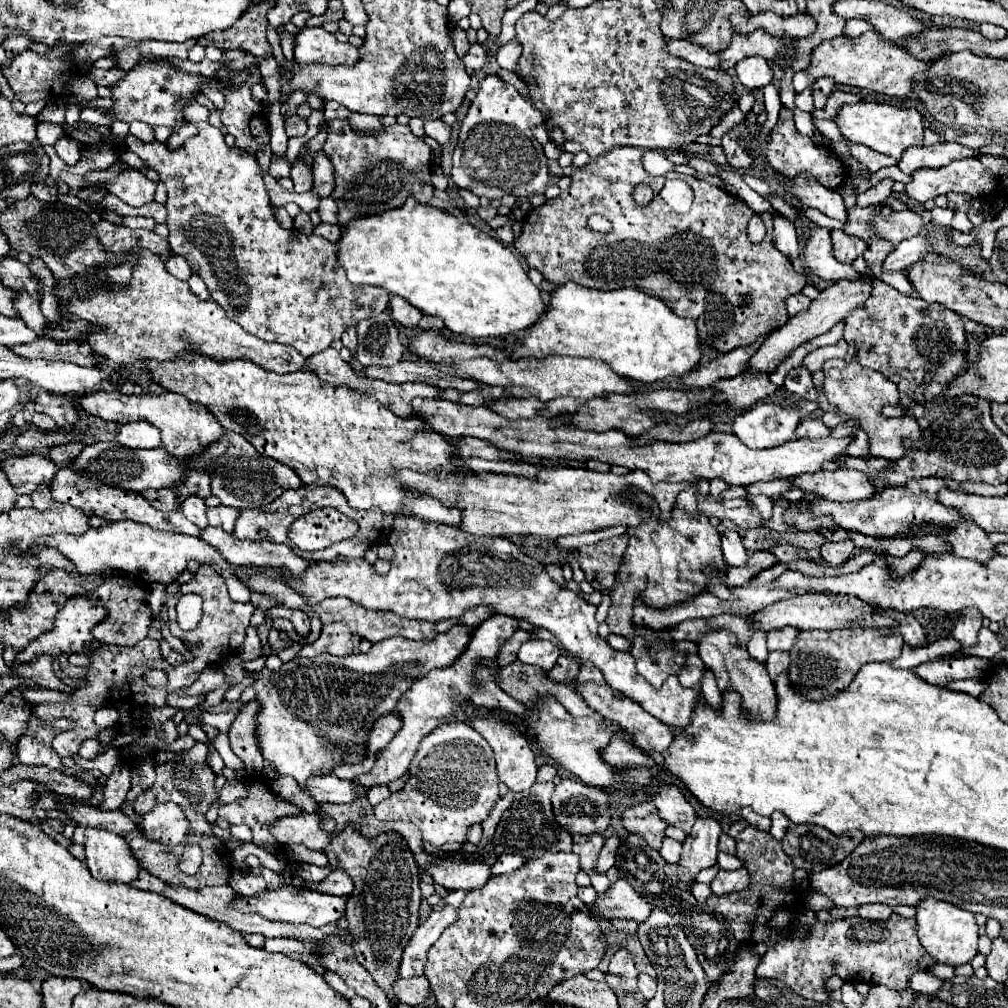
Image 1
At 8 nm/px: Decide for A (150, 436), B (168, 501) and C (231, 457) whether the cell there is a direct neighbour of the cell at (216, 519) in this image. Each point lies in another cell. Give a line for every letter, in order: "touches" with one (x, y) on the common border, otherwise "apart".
A: apart
B: apart
C: touches (230, 506)

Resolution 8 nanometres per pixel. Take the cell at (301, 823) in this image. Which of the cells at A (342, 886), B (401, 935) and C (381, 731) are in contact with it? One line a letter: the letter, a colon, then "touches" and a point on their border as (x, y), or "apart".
A: apart
B: touches (328, 845)
C: apart

